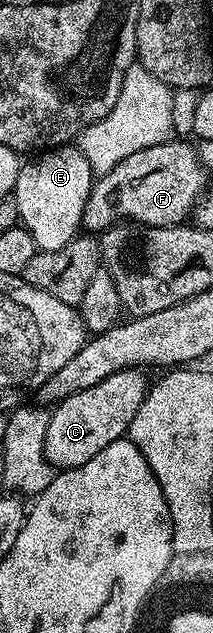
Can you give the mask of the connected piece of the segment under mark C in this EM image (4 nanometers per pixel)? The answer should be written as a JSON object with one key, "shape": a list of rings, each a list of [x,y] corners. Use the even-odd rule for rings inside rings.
{"shape":[[[138,368],[116,372],[108,376],[108,380],[100,380],[100,384],[62,399],[50,410],[44,450],[54,467],[64,471],[88,464],[96,452],[104,452],[108,444],[129,431],[140,404],[146,398],[148,381],[142,373]]]}

